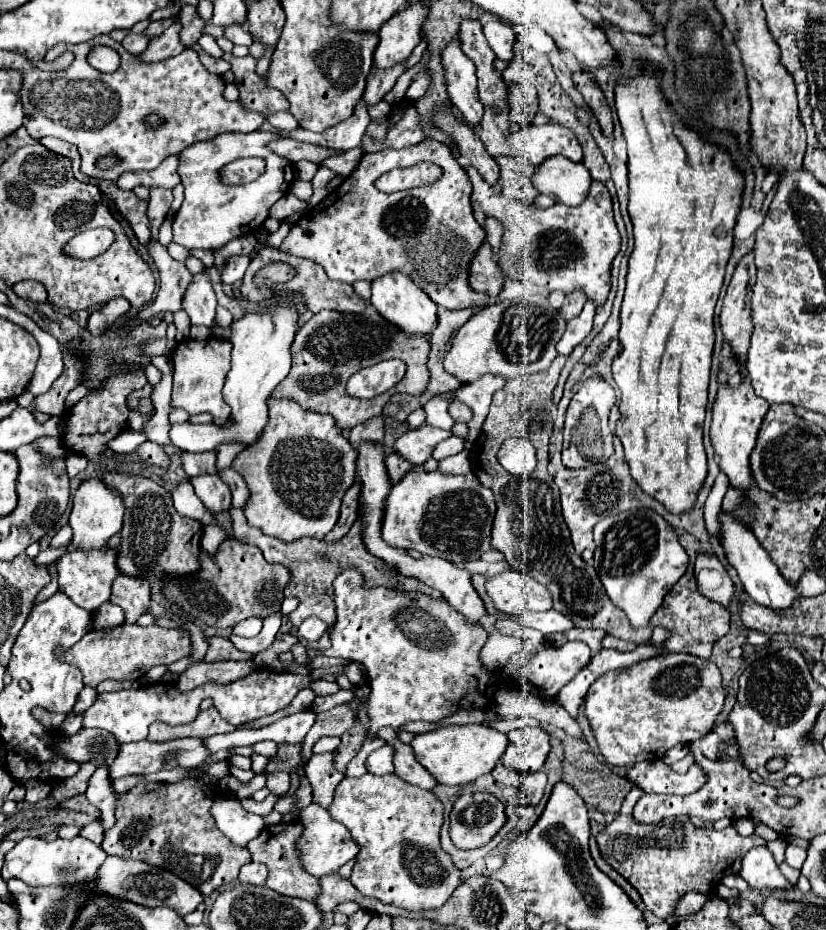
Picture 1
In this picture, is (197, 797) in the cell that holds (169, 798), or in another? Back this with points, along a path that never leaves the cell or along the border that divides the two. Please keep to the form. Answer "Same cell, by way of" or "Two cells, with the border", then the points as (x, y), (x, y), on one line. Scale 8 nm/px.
Same cell, by way of (186, 789), (198, 792)

